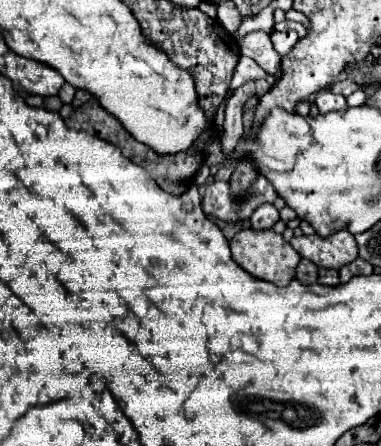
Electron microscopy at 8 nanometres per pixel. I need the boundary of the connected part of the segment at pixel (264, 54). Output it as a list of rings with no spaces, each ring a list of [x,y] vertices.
[[[252,32],[246,38],[240,40],[240,52],[244,56],[250,56],[252,60],[258,62],[258,66],[268,74],[274,76],[280,70],[282,56],[274,50],[270,42],[270,34],[264,32]]]

